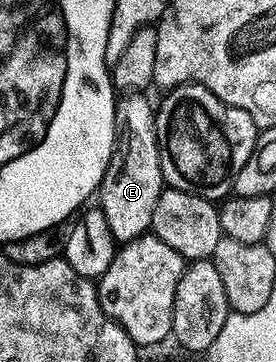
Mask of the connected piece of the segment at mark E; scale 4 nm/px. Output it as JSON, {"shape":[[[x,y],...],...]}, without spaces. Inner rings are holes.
{"shape":[[[131,92],[116,101],[115,151],[111,153],[109,168],[97,191],[98,209],[102,210],[105,220],[109,220],[109,232],[119,244],[131,242],[150,231],[153,208],[157,208],[157,200],[165,188],[155,127],[156,107],[143,97],[147,96]]]}

